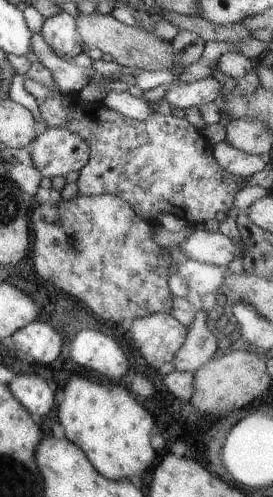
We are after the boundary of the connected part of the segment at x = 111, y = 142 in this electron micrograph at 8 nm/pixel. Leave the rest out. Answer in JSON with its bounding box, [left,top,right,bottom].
[24,79,246,228]

